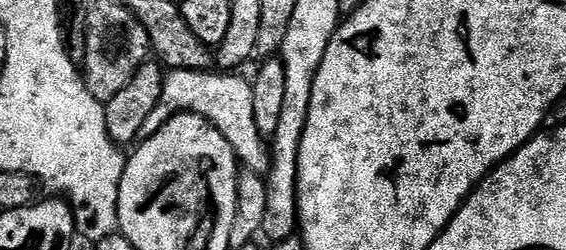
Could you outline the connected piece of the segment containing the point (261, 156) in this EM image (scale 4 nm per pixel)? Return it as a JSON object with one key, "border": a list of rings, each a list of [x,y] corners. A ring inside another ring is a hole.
{"border":[[[170,69],[165,74],[163,93],[155,110],[143,123],[137,141],[142,142],[159,131],[177,113],[195,113],[205,117],[235,150],[238,160],[253,173],[269,172],[269,149],[255,124],[254,91],[252,82],[240,74],[227,71]]]}

